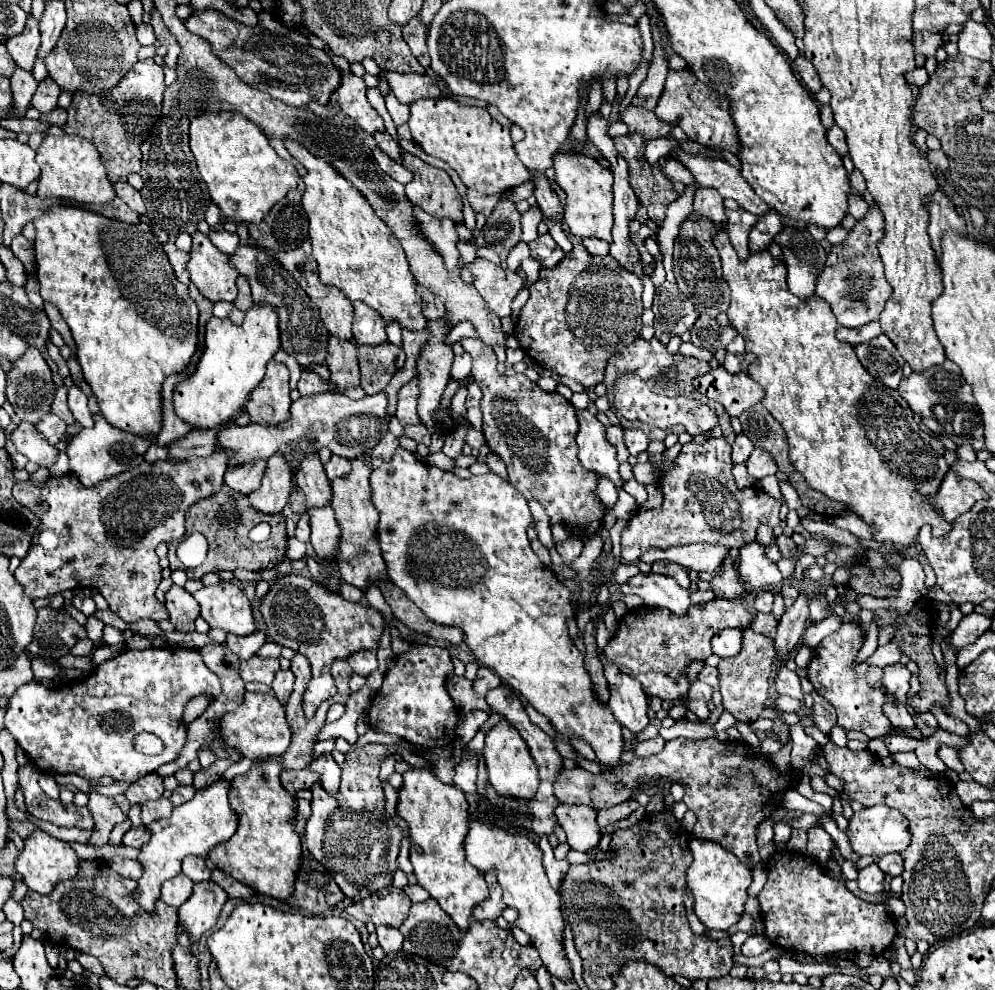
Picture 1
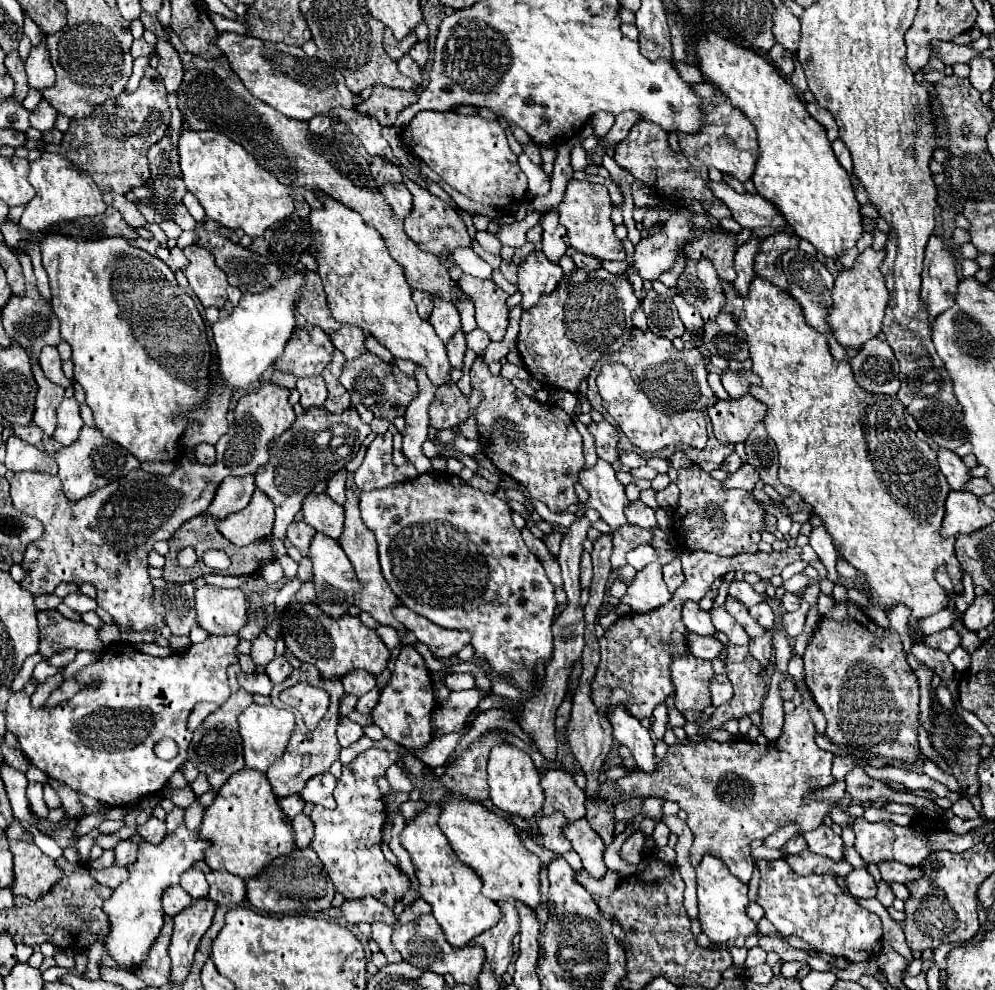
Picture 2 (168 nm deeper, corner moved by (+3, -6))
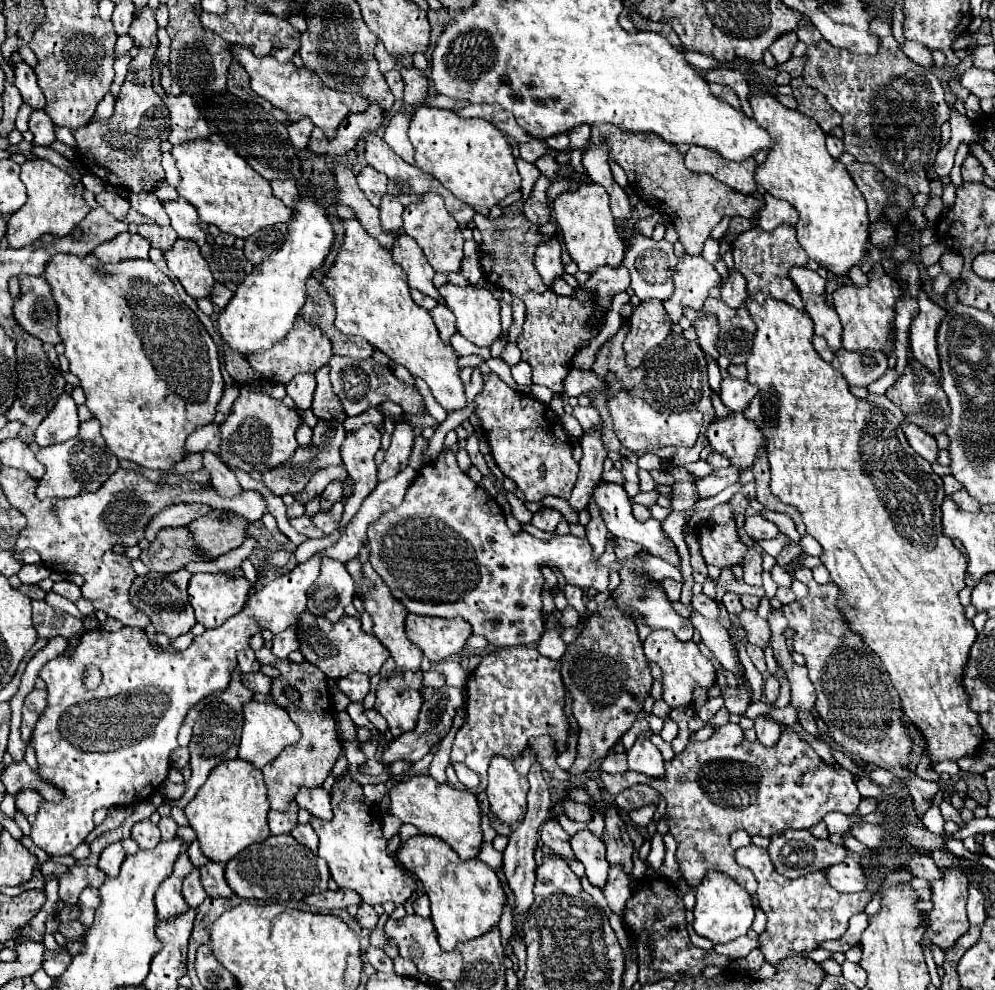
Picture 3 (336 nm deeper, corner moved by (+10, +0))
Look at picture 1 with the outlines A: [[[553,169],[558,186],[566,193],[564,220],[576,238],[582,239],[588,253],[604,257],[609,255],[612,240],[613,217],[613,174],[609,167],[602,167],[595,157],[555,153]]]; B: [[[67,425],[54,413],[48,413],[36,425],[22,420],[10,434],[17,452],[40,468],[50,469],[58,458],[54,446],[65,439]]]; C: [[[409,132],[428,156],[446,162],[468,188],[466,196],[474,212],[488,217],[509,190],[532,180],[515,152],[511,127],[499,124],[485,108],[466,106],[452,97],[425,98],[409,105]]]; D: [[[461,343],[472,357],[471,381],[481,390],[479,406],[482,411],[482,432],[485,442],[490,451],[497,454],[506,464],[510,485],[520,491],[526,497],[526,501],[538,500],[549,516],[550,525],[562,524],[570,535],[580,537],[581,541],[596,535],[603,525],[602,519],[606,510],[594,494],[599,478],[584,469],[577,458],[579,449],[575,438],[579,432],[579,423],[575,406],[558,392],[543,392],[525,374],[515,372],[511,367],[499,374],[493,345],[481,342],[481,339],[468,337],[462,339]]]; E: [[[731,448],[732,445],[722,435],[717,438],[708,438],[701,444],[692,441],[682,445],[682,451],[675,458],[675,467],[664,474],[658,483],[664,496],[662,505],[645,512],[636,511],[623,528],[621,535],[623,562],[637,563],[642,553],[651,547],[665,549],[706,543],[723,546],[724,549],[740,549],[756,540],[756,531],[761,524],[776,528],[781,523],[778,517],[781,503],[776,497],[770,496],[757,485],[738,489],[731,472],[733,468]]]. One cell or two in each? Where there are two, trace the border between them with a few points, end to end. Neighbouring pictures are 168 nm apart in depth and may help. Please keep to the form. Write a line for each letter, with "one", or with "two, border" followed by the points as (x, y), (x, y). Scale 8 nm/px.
A: two, border (582, 239), (584, 237), (598, 237), (605, 239), (609, 243)
B: two, border (36, 425), (35, 429), (53, 445)
C: two, border (468, 189), (488, 194), (499, 194), (501, 196)
D: one
E: one

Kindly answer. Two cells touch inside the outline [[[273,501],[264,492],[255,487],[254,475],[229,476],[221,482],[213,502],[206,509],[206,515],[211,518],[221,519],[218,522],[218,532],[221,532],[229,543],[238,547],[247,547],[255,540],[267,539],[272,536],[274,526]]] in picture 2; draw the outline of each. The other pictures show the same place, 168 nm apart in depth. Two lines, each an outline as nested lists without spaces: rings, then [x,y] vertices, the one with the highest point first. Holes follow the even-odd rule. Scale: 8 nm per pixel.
[[[254,475],[229,476],[221,482],[213,502],[206,509],[211,518],[225,519],[248,506],[255,493]]]
[[[255,489],[248,506],[218,522],[218,532],[221,532],[229,543],[247,547],[255,540],[272,536],[274,511],[273,501],[269,496]]]

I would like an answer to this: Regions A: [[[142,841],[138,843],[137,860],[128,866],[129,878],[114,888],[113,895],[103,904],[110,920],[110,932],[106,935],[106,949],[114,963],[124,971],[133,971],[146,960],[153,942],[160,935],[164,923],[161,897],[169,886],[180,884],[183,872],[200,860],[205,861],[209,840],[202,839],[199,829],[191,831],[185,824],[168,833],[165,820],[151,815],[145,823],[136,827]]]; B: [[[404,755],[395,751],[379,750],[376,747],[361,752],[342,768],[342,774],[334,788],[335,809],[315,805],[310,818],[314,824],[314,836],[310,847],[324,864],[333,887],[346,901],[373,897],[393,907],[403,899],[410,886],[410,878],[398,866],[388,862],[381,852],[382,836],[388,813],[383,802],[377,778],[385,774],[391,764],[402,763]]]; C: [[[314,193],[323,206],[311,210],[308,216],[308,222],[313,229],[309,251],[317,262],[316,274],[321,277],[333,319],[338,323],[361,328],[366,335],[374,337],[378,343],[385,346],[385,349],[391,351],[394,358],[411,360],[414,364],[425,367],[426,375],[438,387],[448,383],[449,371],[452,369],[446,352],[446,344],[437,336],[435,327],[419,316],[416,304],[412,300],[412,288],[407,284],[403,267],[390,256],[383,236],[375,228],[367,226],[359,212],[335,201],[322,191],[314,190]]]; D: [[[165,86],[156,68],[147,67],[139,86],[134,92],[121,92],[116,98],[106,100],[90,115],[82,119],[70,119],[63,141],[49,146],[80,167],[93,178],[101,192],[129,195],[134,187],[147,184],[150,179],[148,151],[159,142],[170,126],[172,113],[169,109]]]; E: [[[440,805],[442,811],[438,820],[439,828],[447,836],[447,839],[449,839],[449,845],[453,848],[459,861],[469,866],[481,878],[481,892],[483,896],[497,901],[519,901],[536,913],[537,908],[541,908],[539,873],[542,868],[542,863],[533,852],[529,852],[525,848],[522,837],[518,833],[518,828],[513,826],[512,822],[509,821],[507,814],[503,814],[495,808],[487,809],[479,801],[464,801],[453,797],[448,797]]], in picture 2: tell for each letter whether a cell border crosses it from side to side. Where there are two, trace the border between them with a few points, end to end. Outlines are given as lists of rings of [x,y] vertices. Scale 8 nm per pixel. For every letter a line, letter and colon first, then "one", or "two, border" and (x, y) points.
A: two, border (167, 832), (156, 843), (146, 839), (142, 840)
B: one
C: one
D: one
E: one

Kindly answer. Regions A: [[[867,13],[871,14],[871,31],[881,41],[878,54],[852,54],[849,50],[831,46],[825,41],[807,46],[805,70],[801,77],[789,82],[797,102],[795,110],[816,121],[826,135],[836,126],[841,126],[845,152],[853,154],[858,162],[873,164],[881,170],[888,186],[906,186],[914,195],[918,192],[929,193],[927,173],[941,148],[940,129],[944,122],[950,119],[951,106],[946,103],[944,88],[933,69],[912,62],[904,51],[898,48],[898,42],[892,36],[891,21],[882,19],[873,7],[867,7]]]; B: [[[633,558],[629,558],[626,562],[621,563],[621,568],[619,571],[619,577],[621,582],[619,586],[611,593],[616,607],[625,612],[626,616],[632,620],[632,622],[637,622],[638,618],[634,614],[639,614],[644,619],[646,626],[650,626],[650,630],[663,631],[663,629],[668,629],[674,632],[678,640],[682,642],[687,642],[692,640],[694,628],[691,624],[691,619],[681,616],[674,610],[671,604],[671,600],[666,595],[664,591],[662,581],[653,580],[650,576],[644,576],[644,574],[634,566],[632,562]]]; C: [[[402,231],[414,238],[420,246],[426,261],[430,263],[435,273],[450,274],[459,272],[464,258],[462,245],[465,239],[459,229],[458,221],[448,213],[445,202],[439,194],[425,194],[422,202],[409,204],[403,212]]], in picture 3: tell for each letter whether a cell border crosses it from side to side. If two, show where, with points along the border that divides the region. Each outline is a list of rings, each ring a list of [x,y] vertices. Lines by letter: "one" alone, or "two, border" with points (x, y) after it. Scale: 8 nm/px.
A: two, border (801, 77), (807, 84), (816, 88), (839, 113), (841, 125)
B: one
C: one

